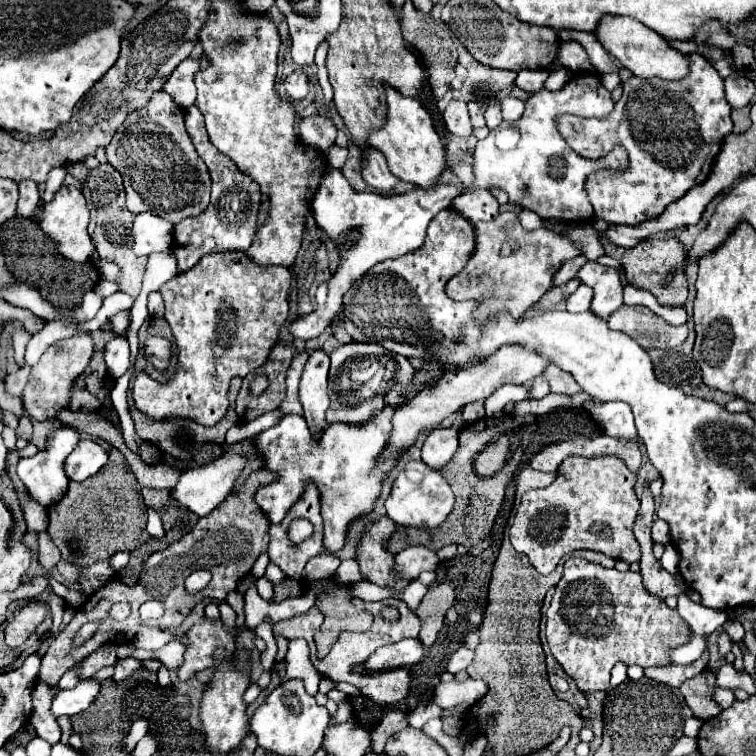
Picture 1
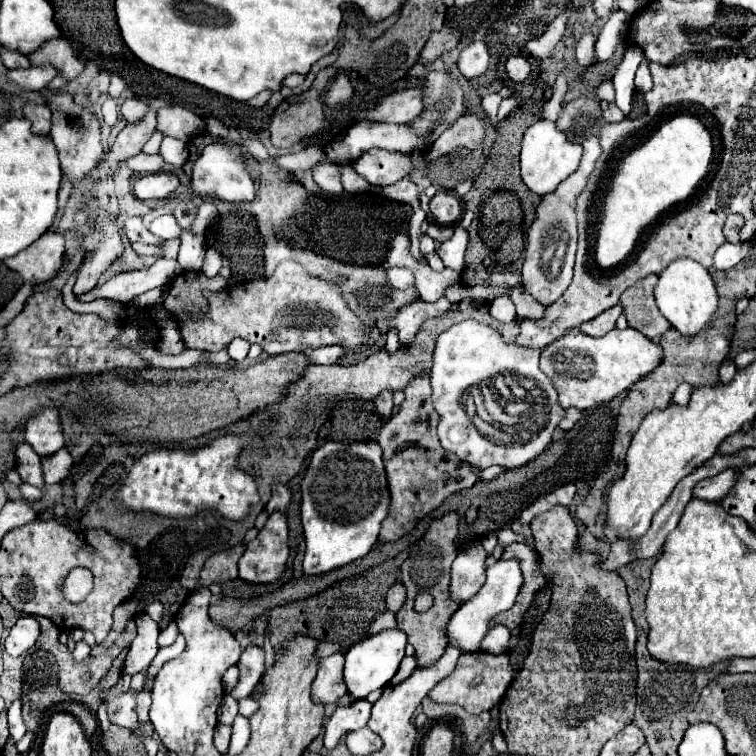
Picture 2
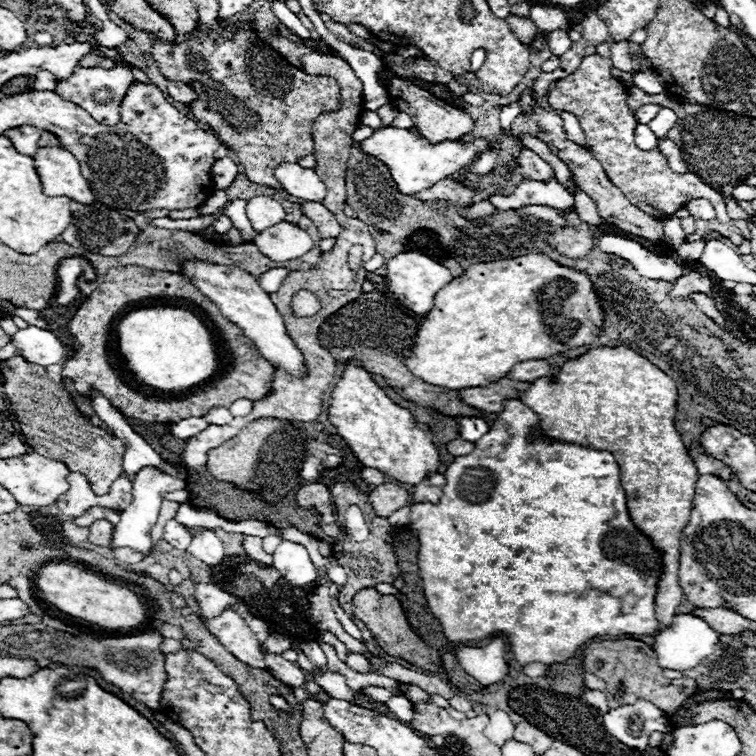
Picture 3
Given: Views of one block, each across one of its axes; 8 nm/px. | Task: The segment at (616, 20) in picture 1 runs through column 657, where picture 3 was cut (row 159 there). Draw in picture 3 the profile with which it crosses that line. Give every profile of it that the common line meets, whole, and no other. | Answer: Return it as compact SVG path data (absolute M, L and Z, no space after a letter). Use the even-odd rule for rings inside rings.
M60 146L38 148L34 154L34 166L46 196L68 196L80 204L94 202L94 194L86 178L80 174L80 164L68 150Z

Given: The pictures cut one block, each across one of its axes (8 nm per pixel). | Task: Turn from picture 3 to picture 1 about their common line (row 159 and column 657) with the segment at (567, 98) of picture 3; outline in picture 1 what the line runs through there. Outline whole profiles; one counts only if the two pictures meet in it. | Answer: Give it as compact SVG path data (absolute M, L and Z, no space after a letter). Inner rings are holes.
M568 558L564 562L564 574L556 584L546 618L546 640L550 644L550 652L582 692L608 690L610 670L618 660L638 664L642 668L670 664L666 654L668 648L688 644L692 638L692 630L686 620L678 614L678 610L668 608L664 600L646 590L640 572L618 572L616 568L592 564L582 558Z

